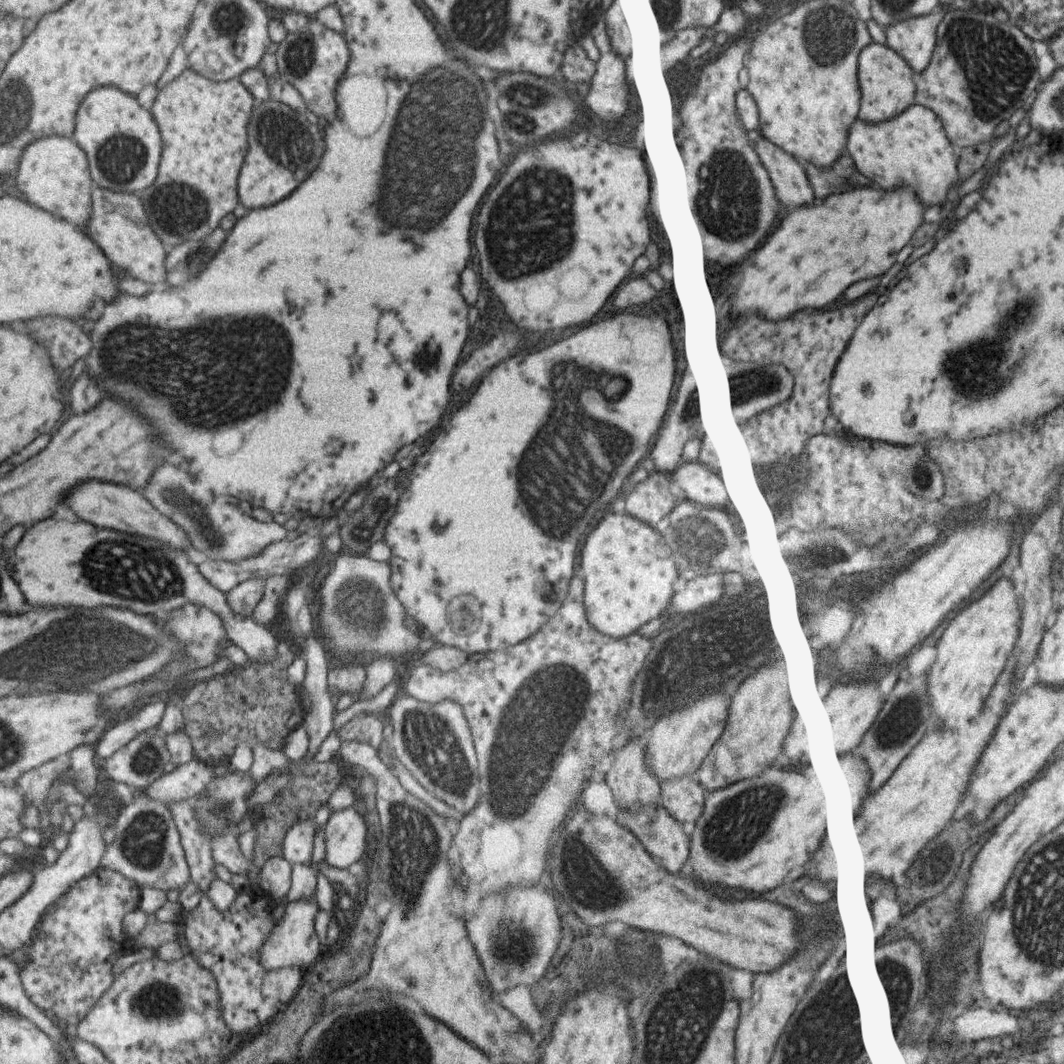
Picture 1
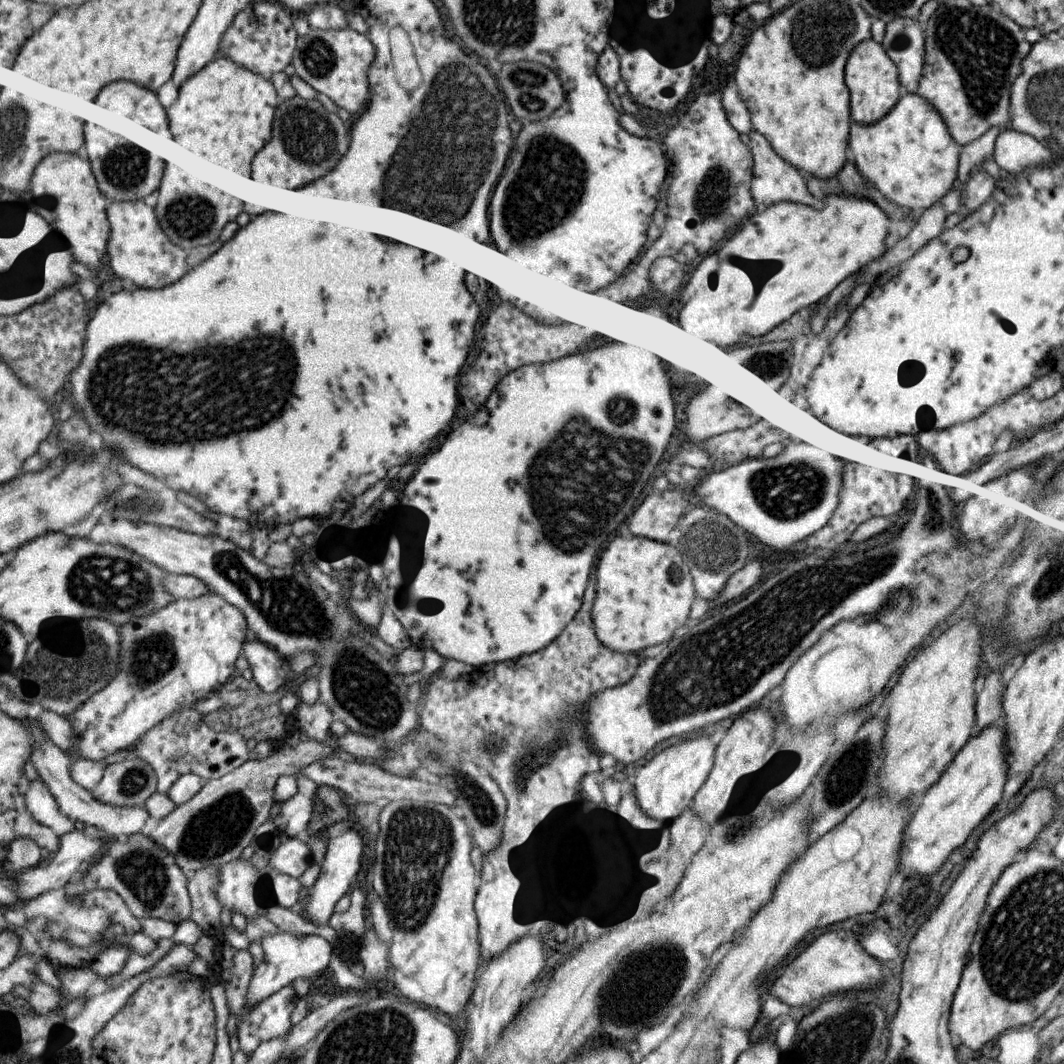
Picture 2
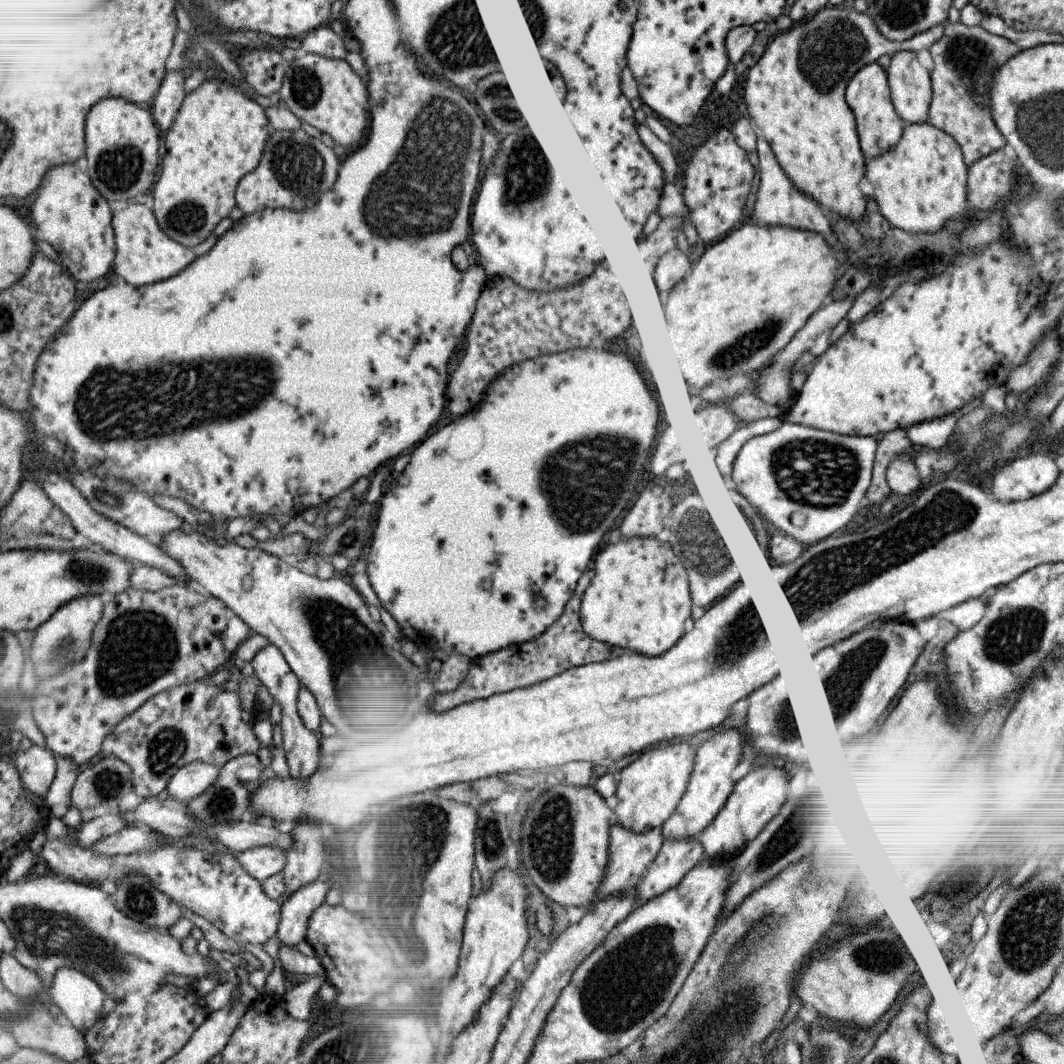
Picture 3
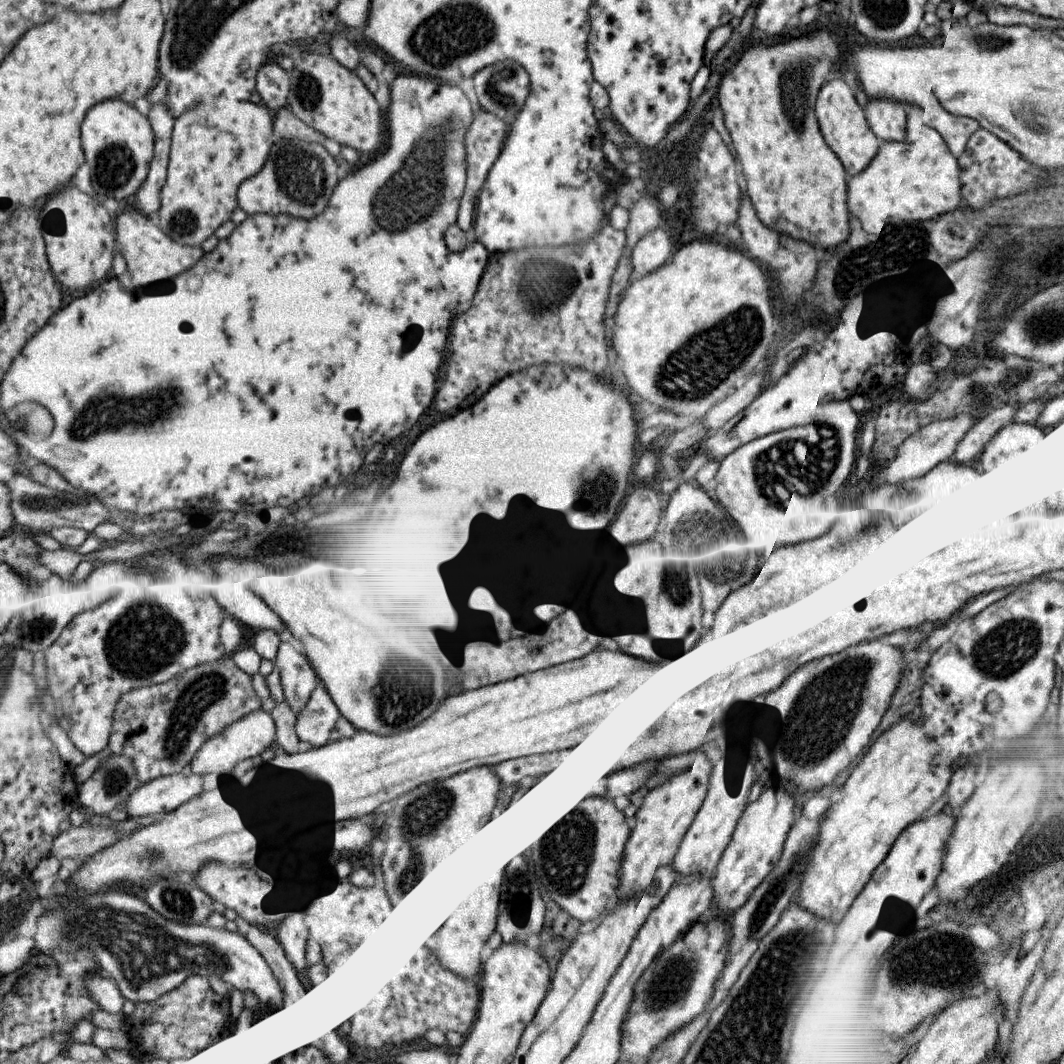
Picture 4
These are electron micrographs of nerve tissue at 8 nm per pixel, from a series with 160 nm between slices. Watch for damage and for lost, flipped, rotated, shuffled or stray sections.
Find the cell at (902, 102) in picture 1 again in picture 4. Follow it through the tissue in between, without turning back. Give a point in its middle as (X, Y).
(842, 122)

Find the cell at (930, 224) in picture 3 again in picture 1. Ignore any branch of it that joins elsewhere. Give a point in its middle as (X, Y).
(911, 149)

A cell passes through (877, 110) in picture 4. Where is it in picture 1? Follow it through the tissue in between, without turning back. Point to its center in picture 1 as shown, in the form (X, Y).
(913, 39)

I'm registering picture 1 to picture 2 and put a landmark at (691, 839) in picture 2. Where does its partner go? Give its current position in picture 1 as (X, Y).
(687, 828)

